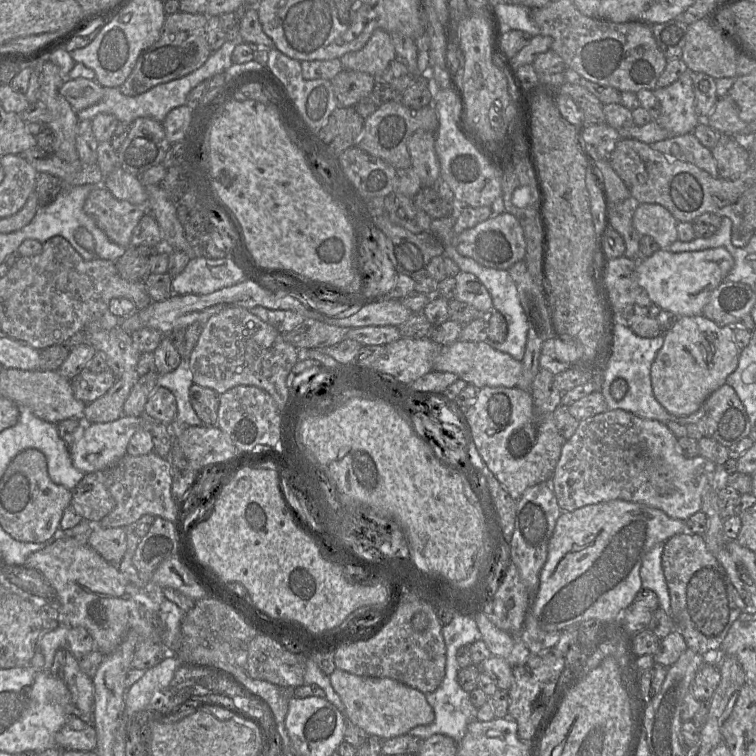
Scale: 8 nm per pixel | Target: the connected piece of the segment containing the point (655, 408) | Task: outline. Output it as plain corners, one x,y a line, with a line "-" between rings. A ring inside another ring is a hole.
618,321
615,325
613,353
600,376
600,392
605,398
608,410
621,409
637,417
657,420
664,424
673,418
656,400
651,384
651,366
663,343
664,334
654,338
639,337
622,321
-
619,378
627,382
628,390
623,399
617,401
613,398
610,387
613,381

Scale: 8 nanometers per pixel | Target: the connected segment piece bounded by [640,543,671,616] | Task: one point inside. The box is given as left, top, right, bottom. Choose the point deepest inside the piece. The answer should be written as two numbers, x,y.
651,572

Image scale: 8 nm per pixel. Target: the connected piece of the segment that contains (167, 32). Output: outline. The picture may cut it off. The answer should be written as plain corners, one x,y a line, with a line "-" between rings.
182,11
167,15
161,36
138,57
136,64
119,90
127,96
137,96
149,89
172,80
180,79
199,69
210,57
208,44
208,16

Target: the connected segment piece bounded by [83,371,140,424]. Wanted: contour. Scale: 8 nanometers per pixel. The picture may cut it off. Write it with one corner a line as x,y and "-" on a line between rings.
123,374
114,385
100,398
86,404
84,409
84,424
108,423
123,416
123,406
138,374

